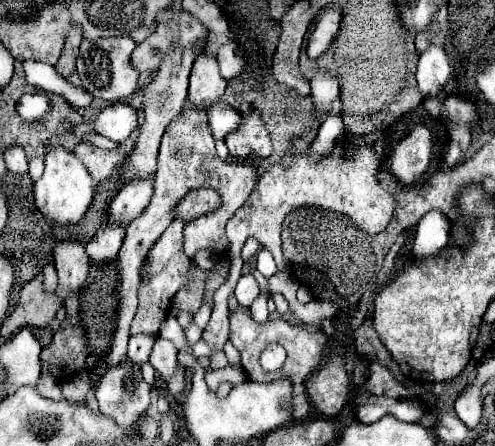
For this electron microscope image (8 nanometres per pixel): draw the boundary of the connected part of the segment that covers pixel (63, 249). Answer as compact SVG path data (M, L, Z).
M60 242L54 250L54 266L58 270L58 284L55 291L62 303L70 294L79 293L88 278L88 256L80 242Z

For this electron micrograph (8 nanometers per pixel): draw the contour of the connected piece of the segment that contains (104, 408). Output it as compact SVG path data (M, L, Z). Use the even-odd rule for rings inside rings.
M122 362L100 378L96 400L100 414L128 430L150 406L150 386L142 380L140 366Z

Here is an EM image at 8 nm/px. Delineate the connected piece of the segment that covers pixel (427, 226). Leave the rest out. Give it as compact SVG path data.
M430 210L428 214L424 214L424 218L416 226L412 248L414 256L424 258L440 254L448 242L448 232L450 232L450 220L444 212Z

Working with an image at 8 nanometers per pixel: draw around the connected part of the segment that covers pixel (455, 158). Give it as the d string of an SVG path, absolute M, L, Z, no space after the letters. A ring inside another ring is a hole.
M450 142L450 144L448 144L448 150L446 150L446 156L444 156L444 162L446 162L450 168L454 168L454 166L458 166L460 160L462 160L462 150L460 150L458 142Z

